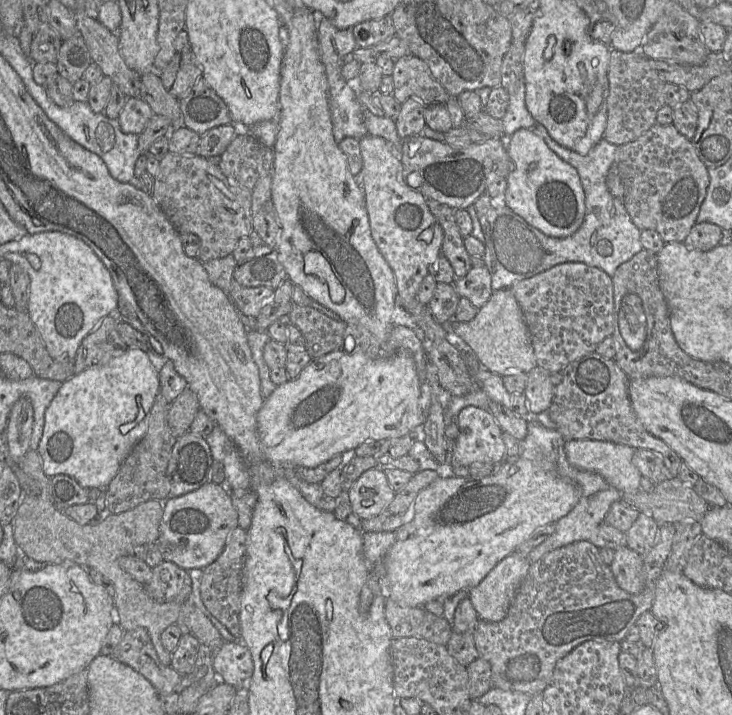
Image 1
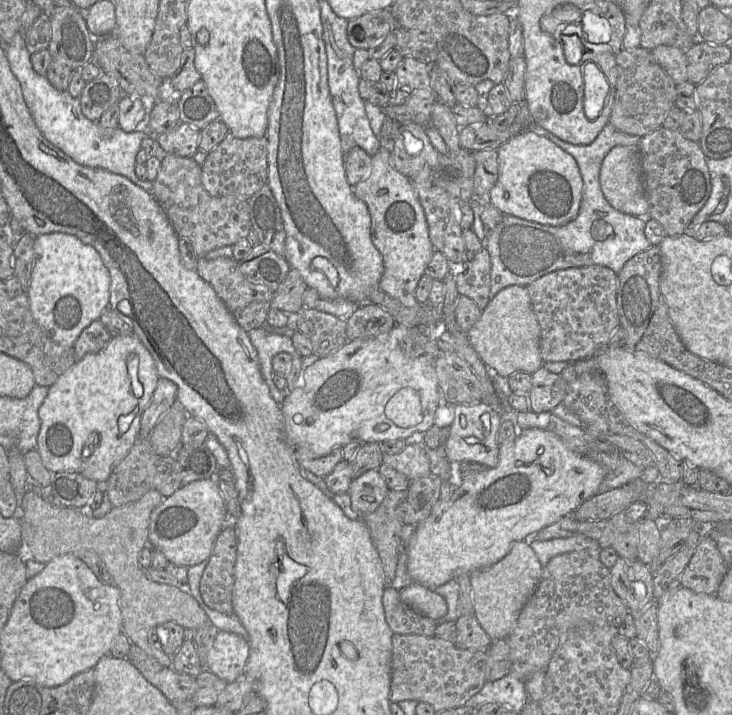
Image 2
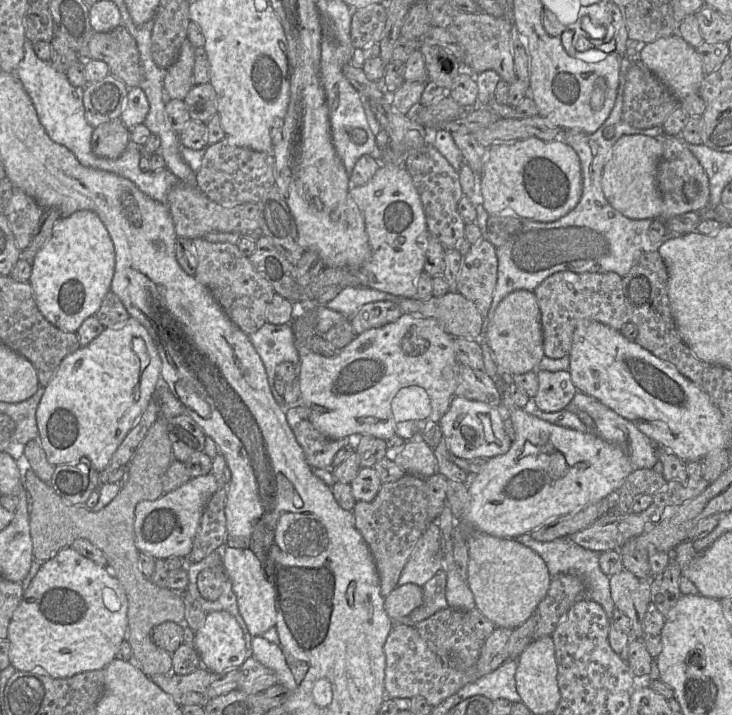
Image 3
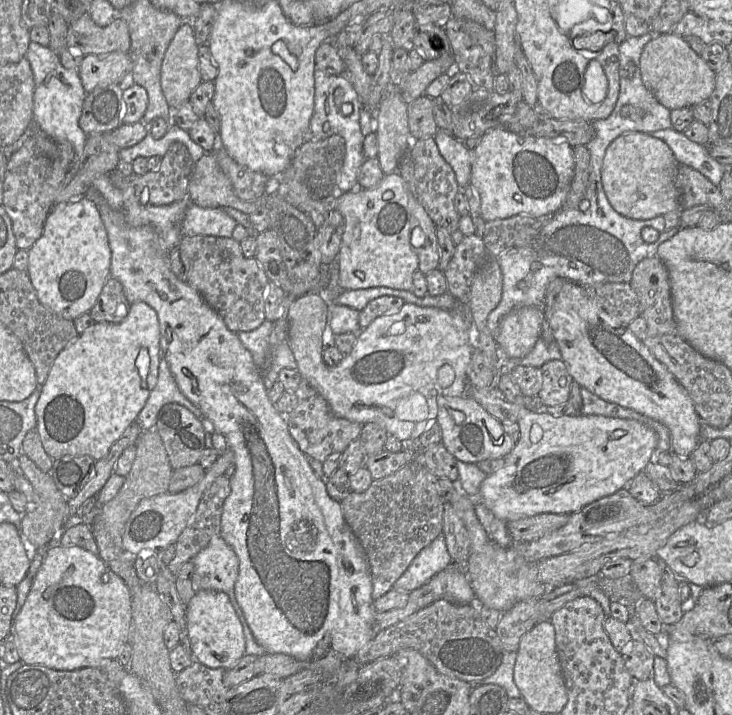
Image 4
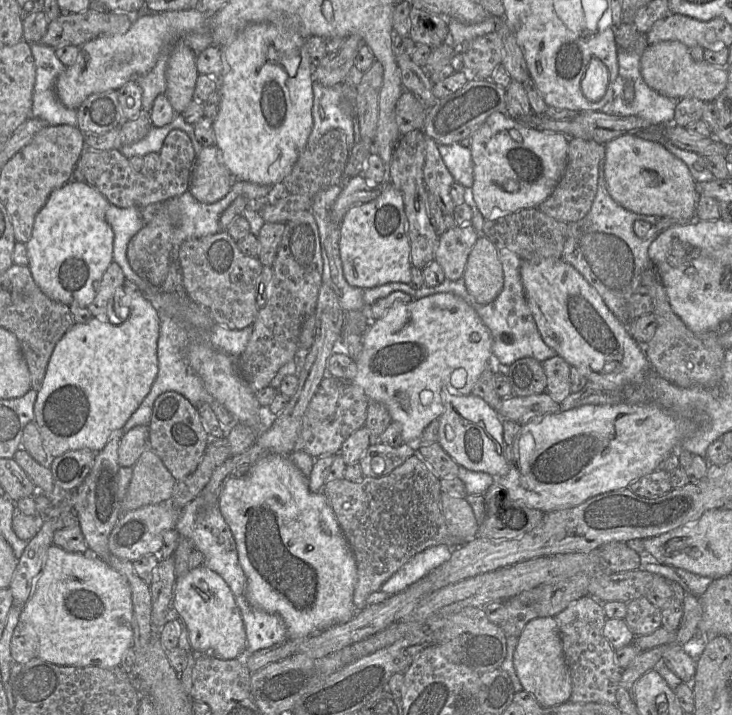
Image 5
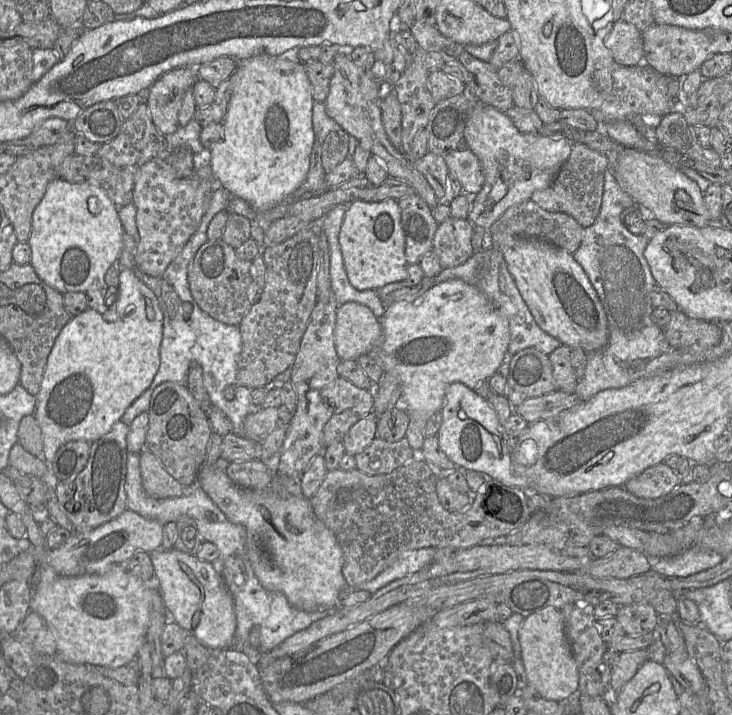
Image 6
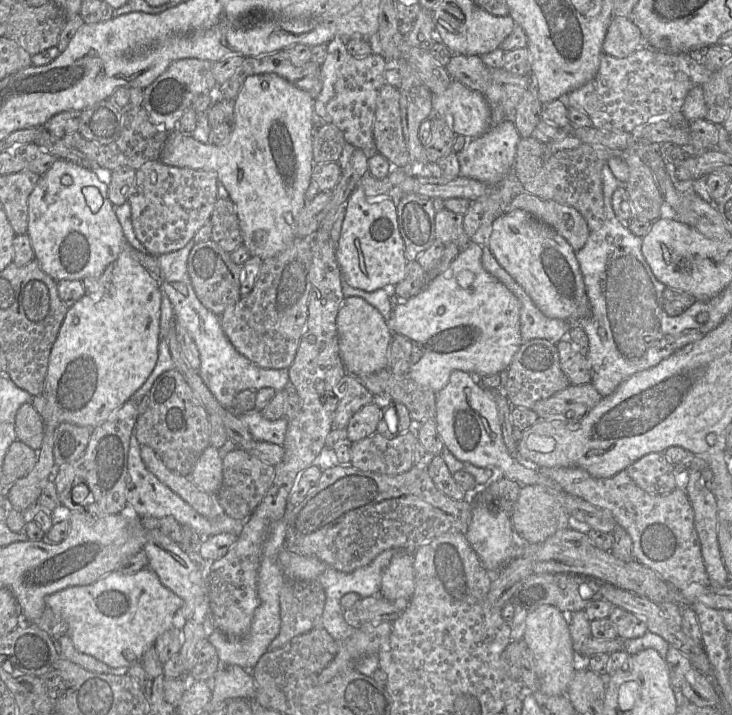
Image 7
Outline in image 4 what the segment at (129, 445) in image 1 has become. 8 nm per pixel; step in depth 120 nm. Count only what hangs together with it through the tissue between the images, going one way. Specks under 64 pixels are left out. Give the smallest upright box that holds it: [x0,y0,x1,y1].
[35,301,161,461]

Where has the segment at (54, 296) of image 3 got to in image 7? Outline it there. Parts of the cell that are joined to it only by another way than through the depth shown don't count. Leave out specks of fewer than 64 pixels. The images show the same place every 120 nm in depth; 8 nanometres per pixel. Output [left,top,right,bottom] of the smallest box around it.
[27,159,161,282]

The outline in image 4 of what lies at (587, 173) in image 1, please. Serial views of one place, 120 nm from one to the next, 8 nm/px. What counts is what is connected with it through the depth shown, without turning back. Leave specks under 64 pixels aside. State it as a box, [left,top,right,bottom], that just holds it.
[487,33,680,339]

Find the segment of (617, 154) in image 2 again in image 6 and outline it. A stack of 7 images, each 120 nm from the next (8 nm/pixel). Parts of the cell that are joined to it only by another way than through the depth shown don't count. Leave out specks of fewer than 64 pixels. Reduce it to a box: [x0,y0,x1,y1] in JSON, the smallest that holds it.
[614,147,711,228]

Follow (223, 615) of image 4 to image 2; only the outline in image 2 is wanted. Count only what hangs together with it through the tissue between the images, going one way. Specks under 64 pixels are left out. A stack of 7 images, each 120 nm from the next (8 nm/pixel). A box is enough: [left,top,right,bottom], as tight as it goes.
[205,631,249,683]

